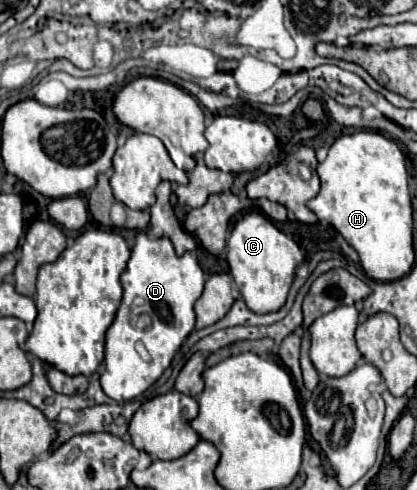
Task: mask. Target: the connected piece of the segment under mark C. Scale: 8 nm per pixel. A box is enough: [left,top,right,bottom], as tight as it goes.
[226,211,304,313]

